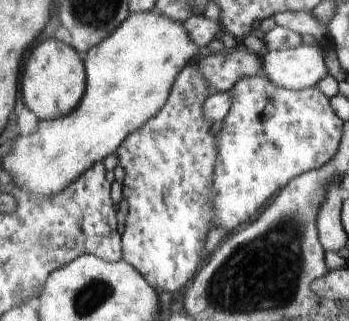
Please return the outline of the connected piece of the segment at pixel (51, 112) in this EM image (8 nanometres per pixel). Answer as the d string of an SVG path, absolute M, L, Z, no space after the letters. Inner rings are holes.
M47 38L39 42L29 58L23 76L24 106L41 120L57 120L71 114L79 106L86 87L86 72L82 54L65 42Z

